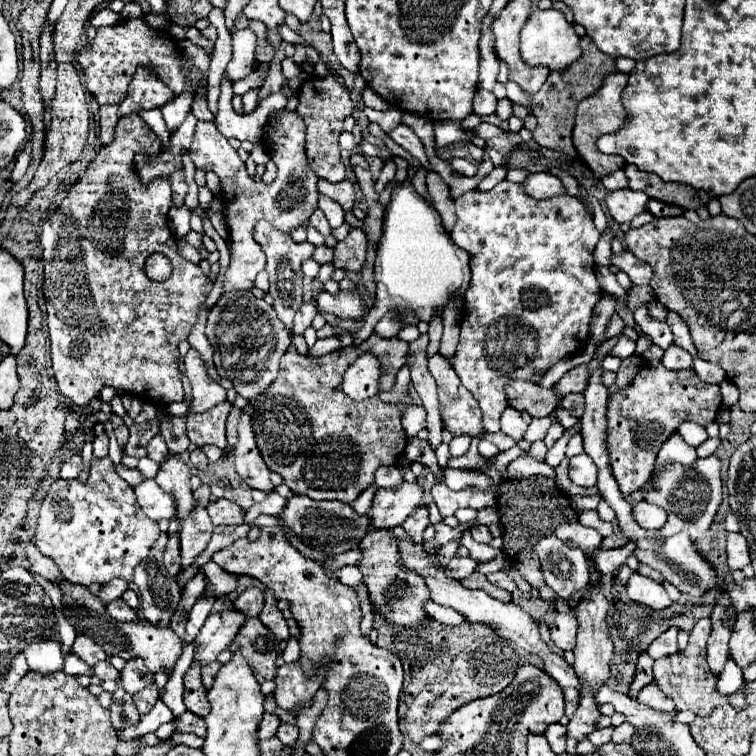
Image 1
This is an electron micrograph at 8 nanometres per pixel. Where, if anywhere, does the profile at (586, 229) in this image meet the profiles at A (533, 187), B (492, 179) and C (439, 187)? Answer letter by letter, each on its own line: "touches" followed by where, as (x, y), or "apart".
A: touches (541, 198)
B: touches (491, 188)
C: touches (456, 215)

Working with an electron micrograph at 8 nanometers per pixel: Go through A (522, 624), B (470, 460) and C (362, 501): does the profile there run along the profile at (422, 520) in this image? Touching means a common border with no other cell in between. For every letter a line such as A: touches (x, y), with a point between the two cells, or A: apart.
A: touches (415, 543)
B: apart
C: apart

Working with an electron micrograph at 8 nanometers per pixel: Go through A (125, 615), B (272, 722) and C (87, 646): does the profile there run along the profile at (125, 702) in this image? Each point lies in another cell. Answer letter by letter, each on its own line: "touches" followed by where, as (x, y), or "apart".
A: apart
B: apart
C: apart

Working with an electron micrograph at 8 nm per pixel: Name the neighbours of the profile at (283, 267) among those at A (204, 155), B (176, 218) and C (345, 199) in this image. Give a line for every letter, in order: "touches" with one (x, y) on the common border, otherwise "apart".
A: touches (257, 241)
B: apart
C: apart

